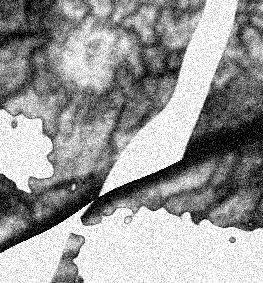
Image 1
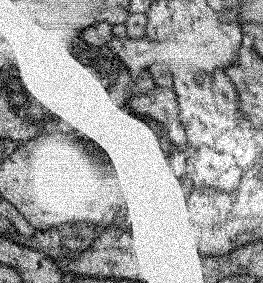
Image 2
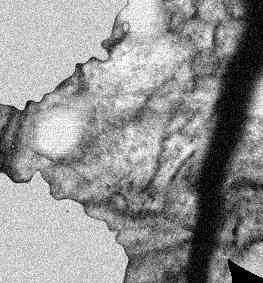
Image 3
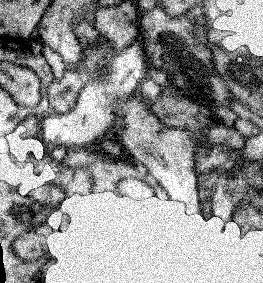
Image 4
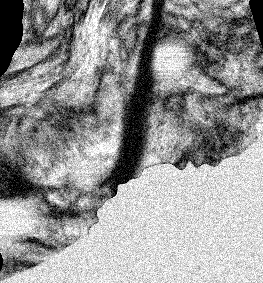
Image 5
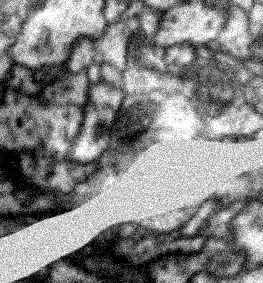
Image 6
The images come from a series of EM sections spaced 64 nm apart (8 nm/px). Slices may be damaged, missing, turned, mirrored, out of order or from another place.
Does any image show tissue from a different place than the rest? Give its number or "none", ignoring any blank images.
4

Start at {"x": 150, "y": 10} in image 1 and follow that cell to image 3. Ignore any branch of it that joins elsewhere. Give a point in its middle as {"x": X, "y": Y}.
{"x": 200, "y": 34}

